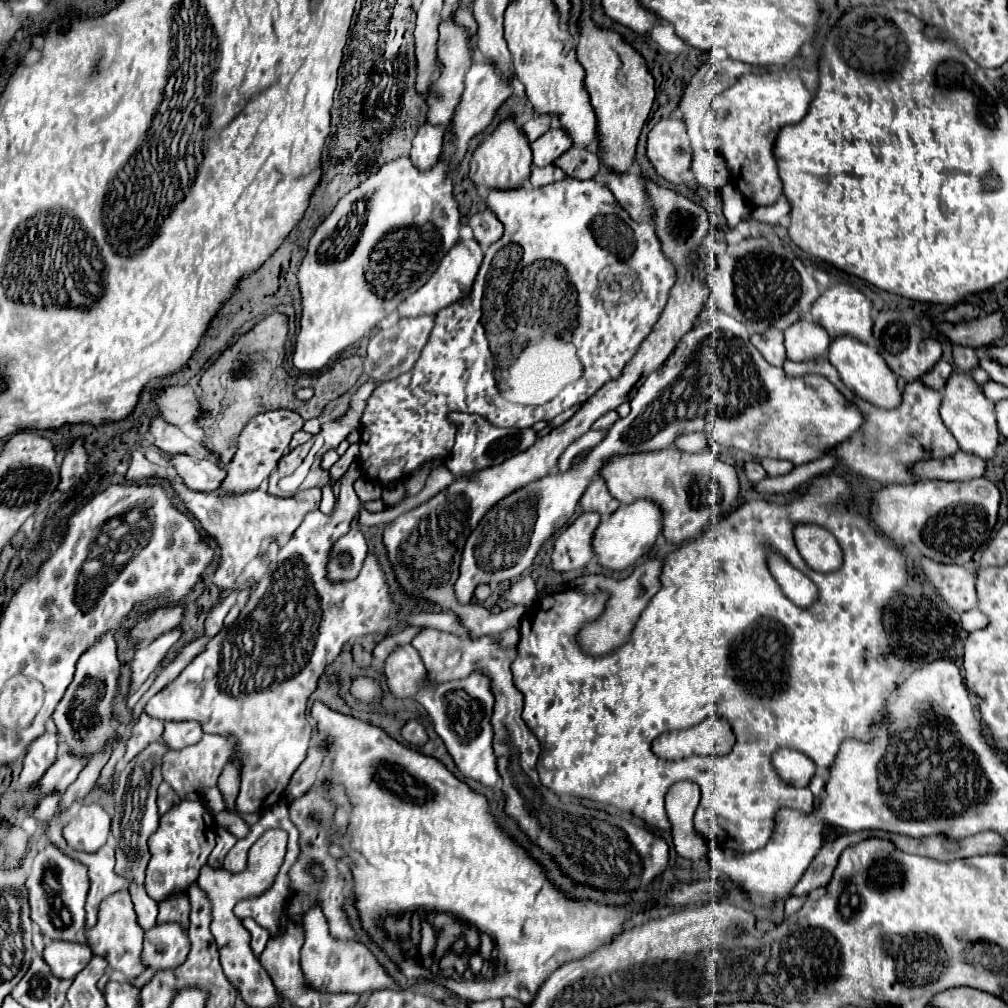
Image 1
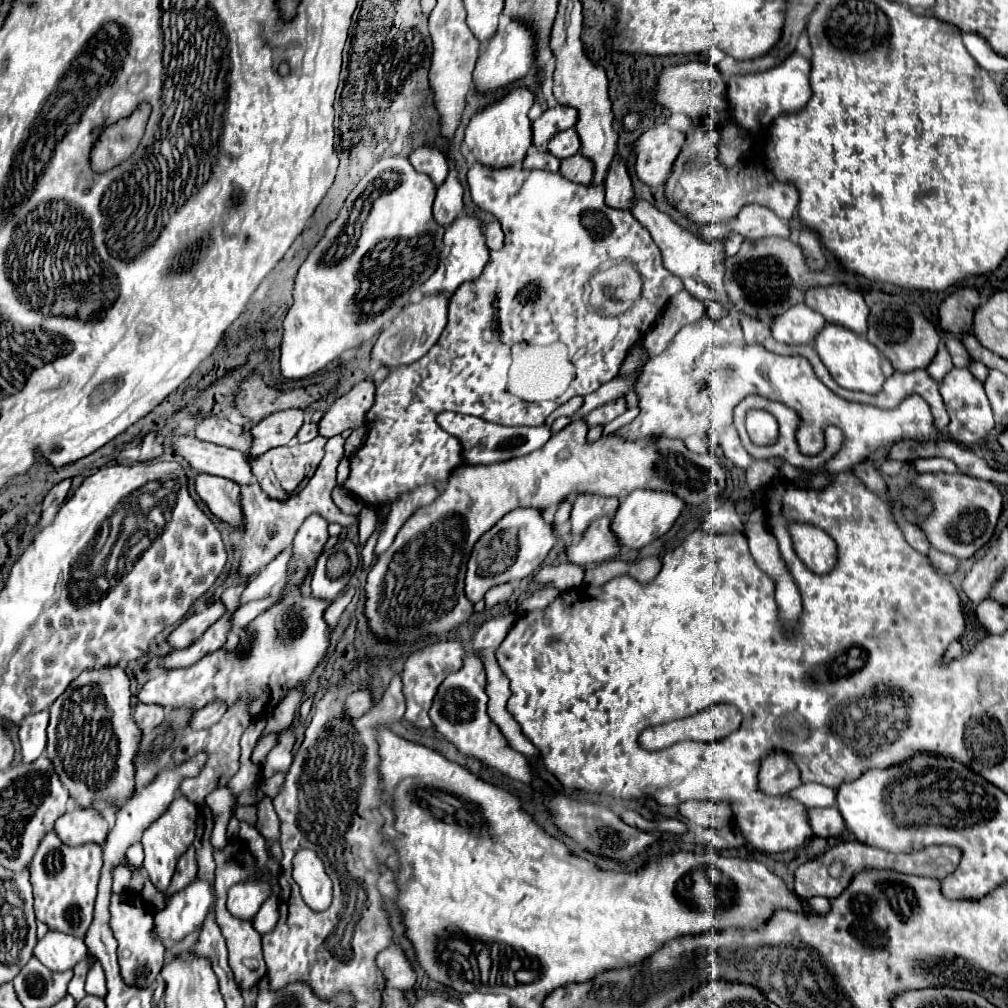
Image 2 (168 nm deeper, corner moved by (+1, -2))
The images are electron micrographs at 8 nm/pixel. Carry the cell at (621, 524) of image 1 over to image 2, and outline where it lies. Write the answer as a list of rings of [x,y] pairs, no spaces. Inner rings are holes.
[[[635,490],[633,494],[629,494],[621,504],[619,510],[613,516],[611,522],[611,530],[619,542],[621,548],[629,548],[629,550],[641,550],[647,544],[651,544],[653,540],[661,538],[677,520],[677,516],[683,510],[683,500],[677,498],[671,492],[653,492],[653,490]]]

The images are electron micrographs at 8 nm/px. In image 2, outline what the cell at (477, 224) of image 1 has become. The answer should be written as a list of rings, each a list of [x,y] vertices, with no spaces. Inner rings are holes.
[[[491,220],[485,226],[485,238],[487,238],[487,246],[491,250],[499,250],[503,246],[503,230],[501,230],[501,224],[497,220]]]

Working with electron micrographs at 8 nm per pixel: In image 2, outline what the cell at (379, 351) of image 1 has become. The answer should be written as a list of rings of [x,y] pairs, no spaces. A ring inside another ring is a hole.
[[[437,294],[437,296],[425,296],[421,302],[403,308],[399,316],[395,316],[393,322],[385,326],[383,332],[379,334],[371,350],[371,360],[379,362],[381,366],[389,366],[389,370],[395,370],[399,366],[407,366],[419,360],[421,356],[425,356],[429,348],[439,340],[447,324],[447,302],[449,302],[449,296]]]

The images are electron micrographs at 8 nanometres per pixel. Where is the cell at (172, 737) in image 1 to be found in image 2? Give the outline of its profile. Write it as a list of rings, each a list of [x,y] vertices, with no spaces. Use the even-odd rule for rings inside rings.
[[[213,702],[209,706],[203,706],[201,710],[195,710],[193,716],[189,718],[189,728],[191,730],[205,730],[211,728],[215,722],[219,722],[219,718],[225,714],[225,706],[221,702]]]

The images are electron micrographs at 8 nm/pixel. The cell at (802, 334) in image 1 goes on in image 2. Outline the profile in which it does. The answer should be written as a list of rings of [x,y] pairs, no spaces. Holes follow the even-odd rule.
[[[799,304],[791,306],[791,310],[773,320],[771,334],[777,342],[801,346],[811,344],[823,326],[825,320],[821,314],[815,314],[815,310],[807,308],[805,304]]]

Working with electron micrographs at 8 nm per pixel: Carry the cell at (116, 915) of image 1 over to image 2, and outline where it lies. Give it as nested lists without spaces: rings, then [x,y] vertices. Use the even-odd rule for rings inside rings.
[[[121,892],[121,894],[111,894],[109,914],[111,914],[109,918],[111,930],[115,934],[115,940],[119,942],[117,956],[119,956],[123,982],[127,982],[129,986],[147,988],[159,976],[165,956],[165,946],[151,938],[153,908],[147,902],[143,902],[143,898],[137,892]]]

